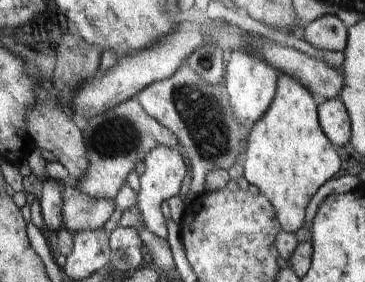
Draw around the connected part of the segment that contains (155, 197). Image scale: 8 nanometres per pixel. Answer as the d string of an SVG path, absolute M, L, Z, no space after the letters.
M162 145L154 147L144 157L145 170L140 179L140 193L137 196L137 204L141 217L146 227L162 239L167 239L168 230L166 220L162 215L161 204L164 200L172 198L172 196L180 195L182 188L182 180L188 171L186 158L182 155L180 149L171 149Z

